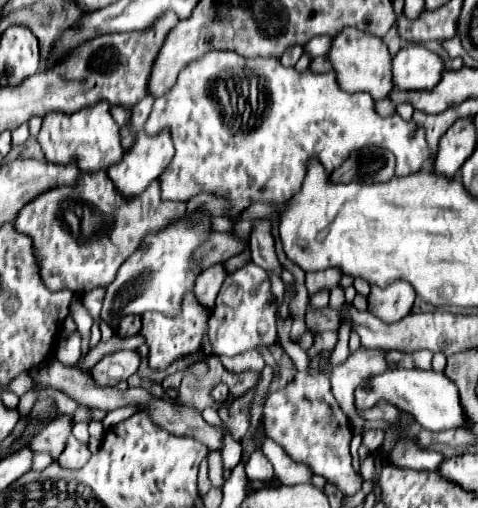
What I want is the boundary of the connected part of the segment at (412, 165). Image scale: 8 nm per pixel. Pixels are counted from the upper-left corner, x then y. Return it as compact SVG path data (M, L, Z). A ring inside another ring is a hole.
M213 49L203 59L187 65L175 87L157 97L153 111L145 123L147 133L157 133L163 127L171 129L175 155L163 175L161 195L169 201L187 201L201 191L215 191L231 199L231 217L251 205L251 201L287 201L295 195L307 175L307 167L317 159L327 173L343 163L343 159L363 147L385 147L397 157L397 175L409 175L423 167L431 157L425 131L415 121L403 121L399 115L381 117L375 111L375 99L369 93L347 93L337 81L335 73L297 73L293 67L283 67L277 59L253 57L247 59L235 51Z

